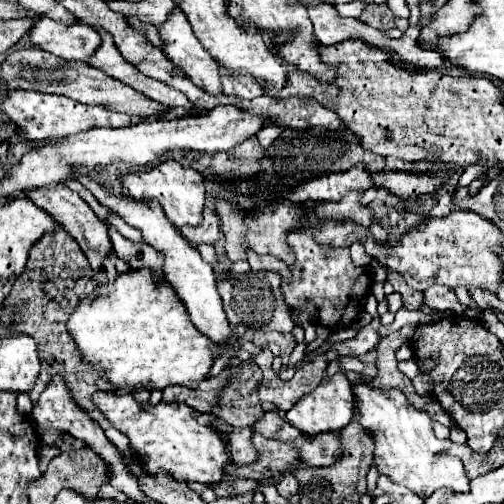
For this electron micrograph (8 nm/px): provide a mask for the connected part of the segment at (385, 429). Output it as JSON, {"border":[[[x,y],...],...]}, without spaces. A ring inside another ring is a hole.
{"border":[[[366,383],[354,387],[356,399],[360,399],[360,423],[372,431],[376,441],[374,463],[380,473],[388,475],[394,483],[408,487],[422,499],[434,493],[434,489],[450,489],[464,493],[470,487],[470,479],[458,457],[448,455],[450,439],[436,439],[432,431],[432,419],[408,405],[402,391],[380,391]]]}

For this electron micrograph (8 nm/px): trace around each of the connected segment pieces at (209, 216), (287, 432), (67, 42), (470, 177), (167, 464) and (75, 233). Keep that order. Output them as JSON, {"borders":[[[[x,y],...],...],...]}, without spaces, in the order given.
{"borders":[[[[204,207],[202,215],[204,215],[204,221],[198,227],[194,227],[194,229],[182,229],[182,235],[194,247],[198,243],[214,243],[220,237],[220,219],[218,219],[216,211],[210,209],[210,207]]],[[[266,411],[262,415],[262,419],[258,419],[254,423],[252,429],[258,431],[262,437],[278,439],[278,441],[296,441],[296,439],[302,437],[302,433],[296,427],[286,423],[286,419],[278,417],[274,411]]],[[[40,15],[40,21],[30,29],[30,39],[34,45],[52,55],[84,63],[96,53],[102,43],[98,31],[84,23],[62,25],[44,15]]],[[[471,165],[465,169],[458,180],[458,186],[469,186],[474,179],[484,179],[486,175],[486,167],[480,167],[480,165]]],[[[94,393],[92,403],[100,413],[130,439],[130,447],[138,453],[140,463],[146,473],[156,475],[164,469],[176,481],[202,481],[218,483],[224,477],[224,465],[232,461],[226,441],[218,429],[210,427],[214,415],[200,413],[184,403],[158,403],[158,405],[140,405],[130,393]]],[[[66,185],[40,187],[36,191],[28,191],[28,199],[32,199],[38,207],[42,207],[50,215],[54,215],[54,219],[58,219],[58,223],[62,223],[62,227],[78,241],[80,249],[86,253],[86,257],[90,261],[90,267],[94,271],[102,269],[102,259],[112,253],[112,243],[110,243],[110,237],[108,237],[108,227],[96,217],[96,213],[90,209],[90,205],[76,191],[68,189]]]]}

